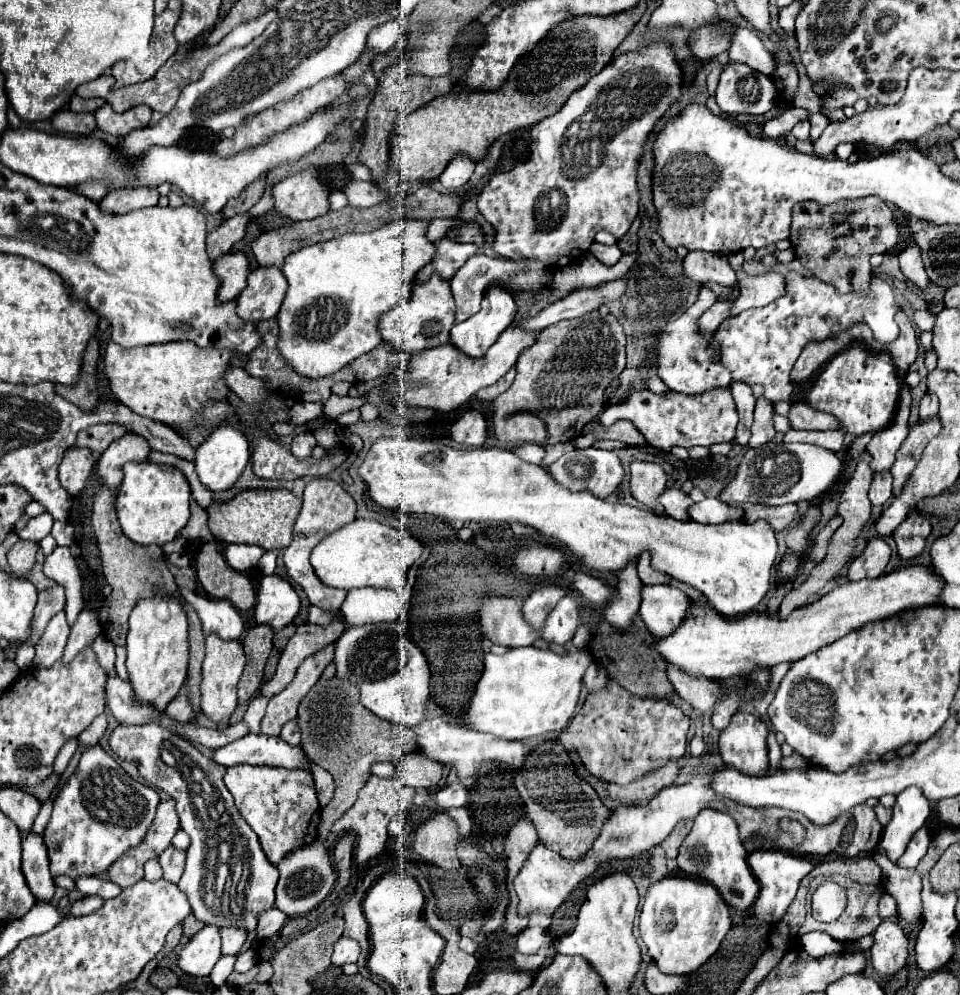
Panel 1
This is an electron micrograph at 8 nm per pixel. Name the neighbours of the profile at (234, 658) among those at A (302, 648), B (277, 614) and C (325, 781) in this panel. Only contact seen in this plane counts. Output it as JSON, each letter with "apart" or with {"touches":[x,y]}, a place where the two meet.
{"A":"apart","B":"apart","C":"apart"}

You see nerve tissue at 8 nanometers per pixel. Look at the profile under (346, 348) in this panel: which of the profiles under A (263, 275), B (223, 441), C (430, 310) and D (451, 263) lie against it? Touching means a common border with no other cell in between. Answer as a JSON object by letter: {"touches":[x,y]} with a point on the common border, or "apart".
{"A":{"touches":[285,292]},"B":"apart","C":{"touches":[390,309]},"D":{"touches":[434,252]}}

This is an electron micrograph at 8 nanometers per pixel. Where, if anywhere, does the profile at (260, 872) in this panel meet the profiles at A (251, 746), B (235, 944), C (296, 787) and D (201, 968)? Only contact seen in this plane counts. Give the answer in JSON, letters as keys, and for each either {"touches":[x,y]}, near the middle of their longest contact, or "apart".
{"A":{"touches":[218,763]},"B":{"touches":[238,927]},"C":{"touches":[245,819]},"D":{"touches":[213,925]}}

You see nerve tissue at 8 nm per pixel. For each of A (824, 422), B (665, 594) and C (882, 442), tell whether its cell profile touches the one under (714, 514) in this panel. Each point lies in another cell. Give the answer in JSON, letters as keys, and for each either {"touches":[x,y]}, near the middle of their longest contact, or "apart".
{"A":"apart","B":"apart","C":"apart"}

